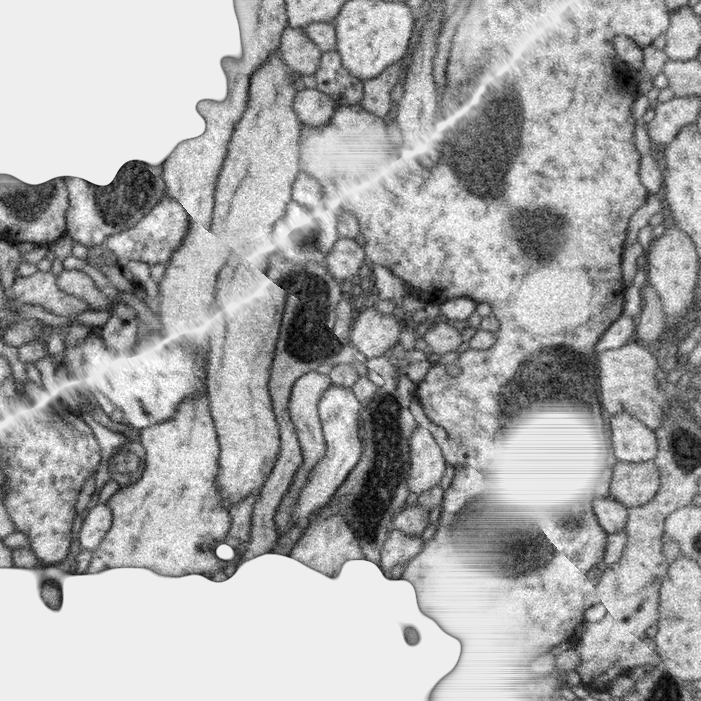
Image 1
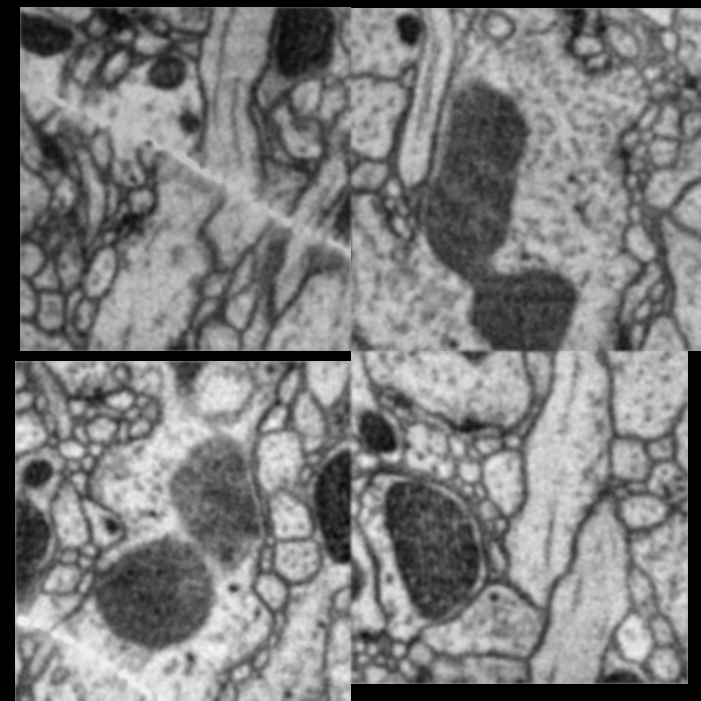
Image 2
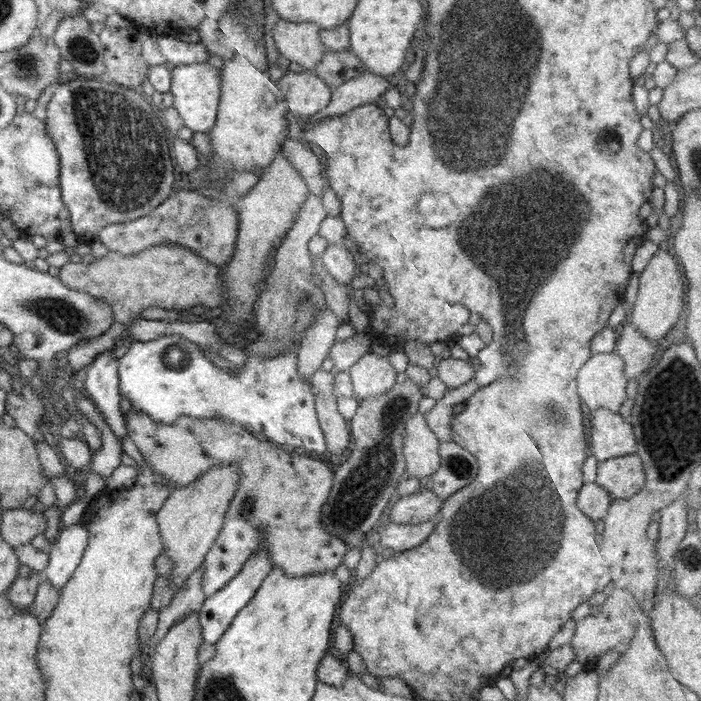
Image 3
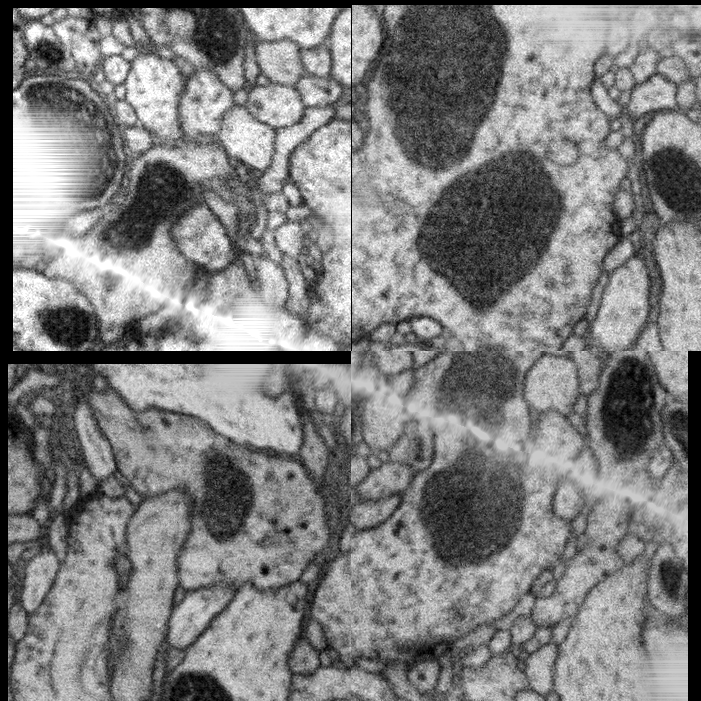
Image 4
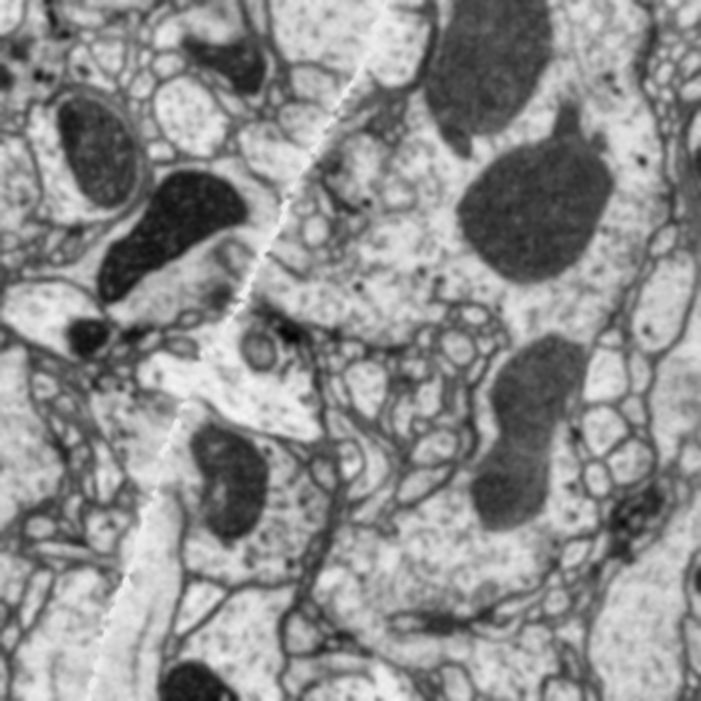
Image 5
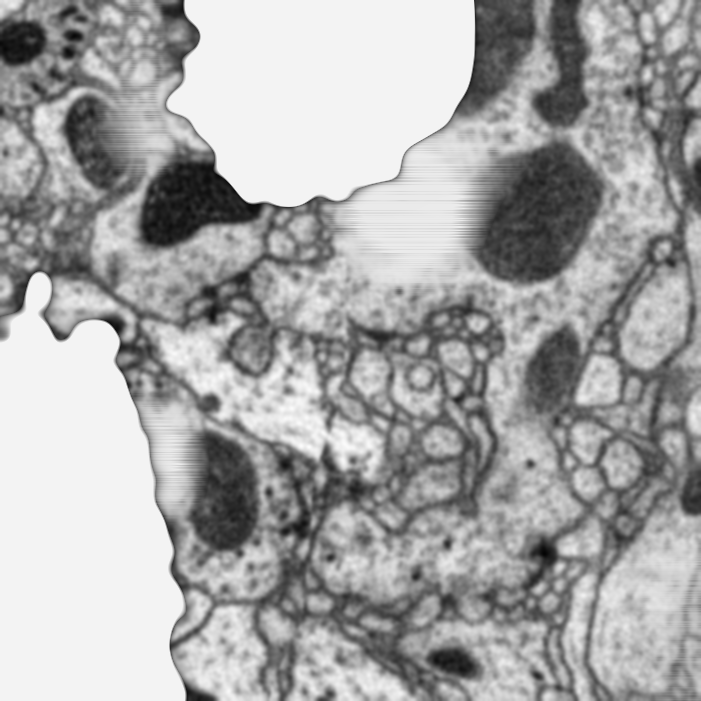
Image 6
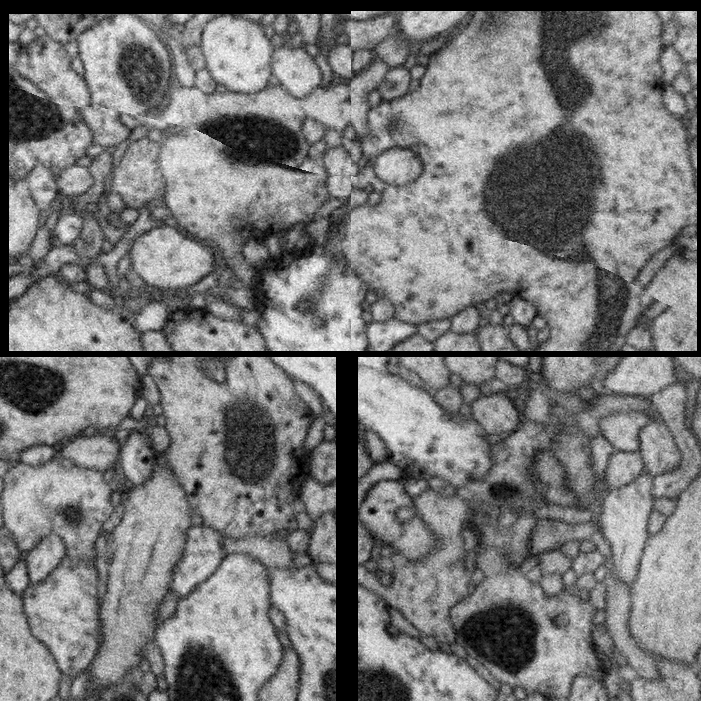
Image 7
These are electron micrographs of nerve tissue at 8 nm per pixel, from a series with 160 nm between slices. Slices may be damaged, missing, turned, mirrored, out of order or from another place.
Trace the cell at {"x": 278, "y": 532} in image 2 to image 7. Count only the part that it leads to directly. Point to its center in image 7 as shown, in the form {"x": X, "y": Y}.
{"x": 621, "y": 429}

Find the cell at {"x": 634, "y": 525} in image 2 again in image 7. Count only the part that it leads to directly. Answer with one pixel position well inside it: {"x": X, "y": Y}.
{"x": 347, "y": 61}

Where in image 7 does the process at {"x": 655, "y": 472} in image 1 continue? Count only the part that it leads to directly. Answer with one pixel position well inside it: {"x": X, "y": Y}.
{"x": 659, "y": 451}

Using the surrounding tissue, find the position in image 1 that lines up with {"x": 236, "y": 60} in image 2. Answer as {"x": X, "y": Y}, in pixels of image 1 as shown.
{"x": 242, "y": 337}

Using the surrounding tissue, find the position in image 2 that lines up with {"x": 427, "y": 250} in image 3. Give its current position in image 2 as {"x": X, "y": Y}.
{"x": 425, "y": 335}

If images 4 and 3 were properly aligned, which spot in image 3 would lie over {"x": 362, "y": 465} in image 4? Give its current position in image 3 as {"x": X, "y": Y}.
{"x": 404, "y": 479}

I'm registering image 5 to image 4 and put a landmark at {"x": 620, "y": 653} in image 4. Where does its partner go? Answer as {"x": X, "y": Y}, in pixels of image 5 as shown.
{"x": 653, "y": 638}

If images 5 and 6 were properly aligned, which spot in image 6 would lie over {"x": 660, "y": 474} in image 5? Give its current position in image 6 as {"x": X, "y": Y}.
{"x": 658, "y": 482}

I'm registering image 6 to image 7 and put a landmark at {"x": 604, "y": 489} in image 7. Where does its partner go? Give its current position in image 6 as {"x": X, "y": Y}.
{"x": 560, "y": 502}

